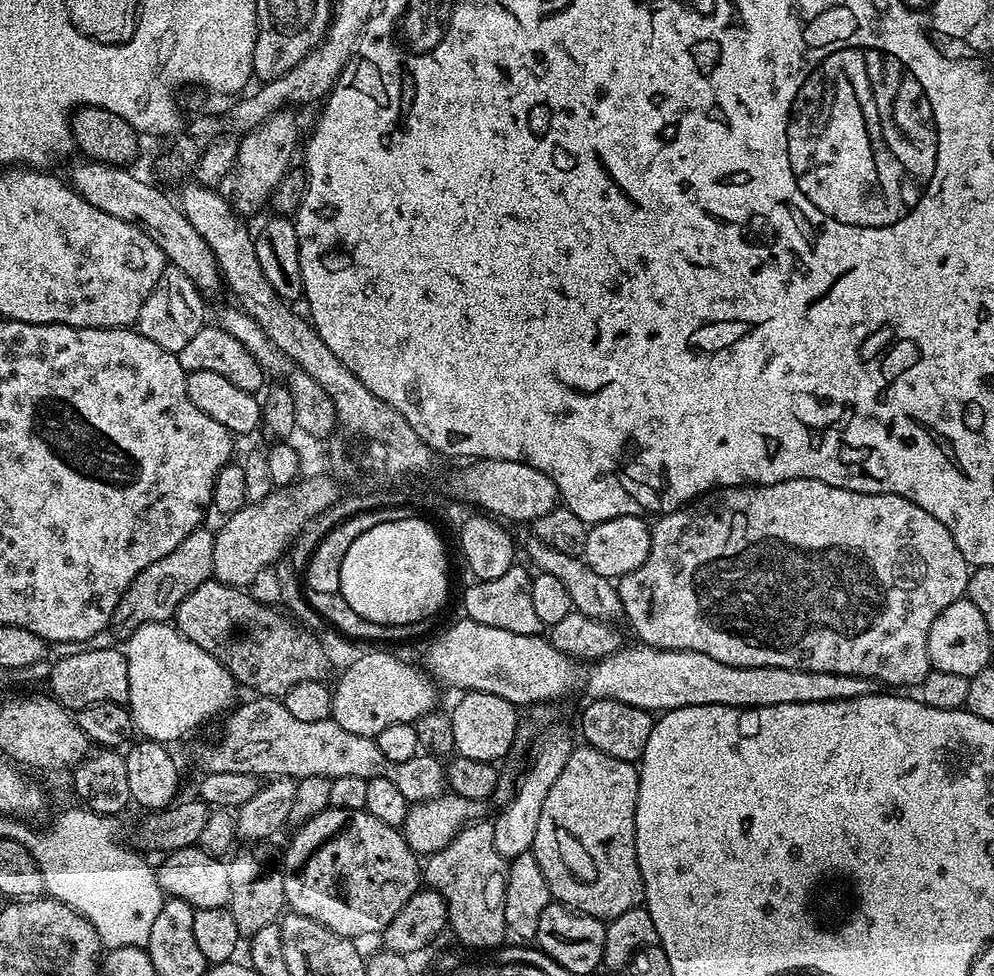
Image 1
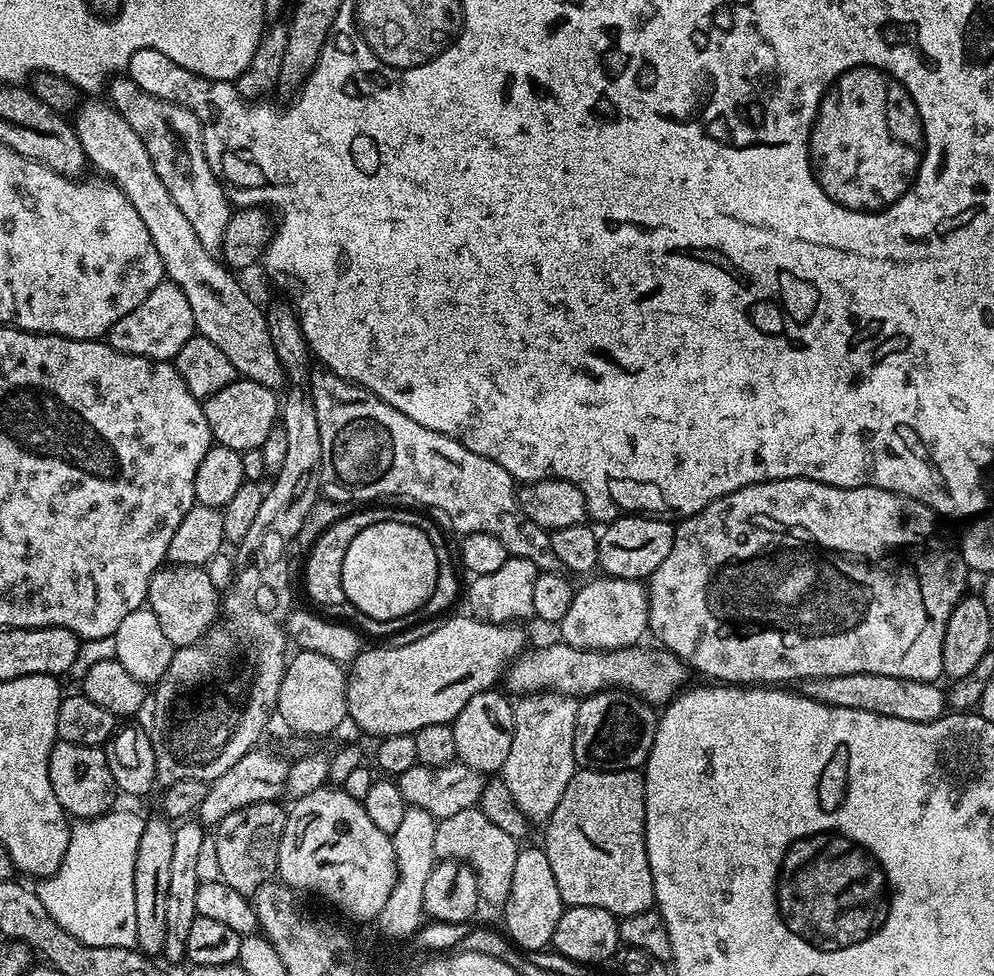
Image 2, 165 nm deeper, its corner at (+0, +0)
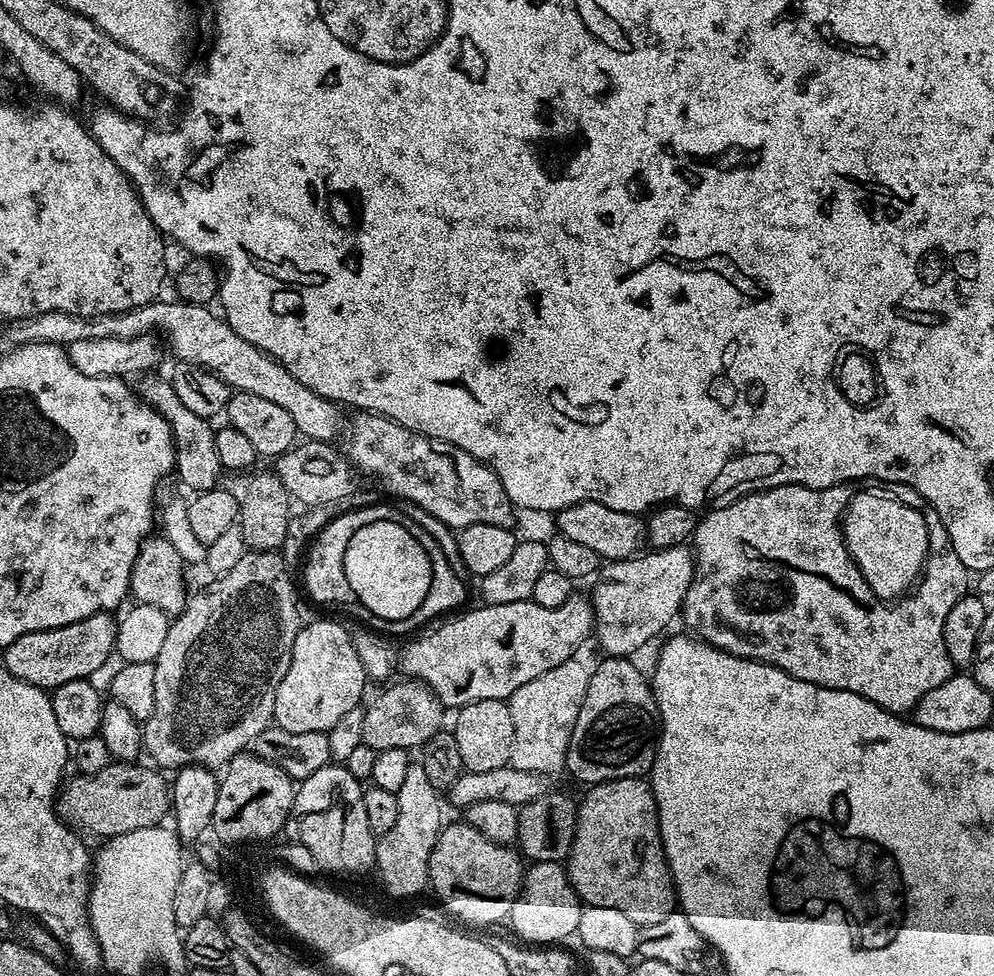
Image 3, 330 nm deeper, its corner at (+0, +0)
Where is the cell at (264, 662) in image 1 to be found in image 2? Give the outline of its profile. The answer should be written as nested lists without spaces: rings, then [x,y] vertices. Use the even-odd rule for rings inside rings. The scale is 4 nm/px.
[[[186,564],[161,566],[150,578],[147,607],[151,608],[162,634],[173,646],[189,648],[203,637],[204,633],[218,620],[218,588],[210,580],[210,574],[203,567]]]

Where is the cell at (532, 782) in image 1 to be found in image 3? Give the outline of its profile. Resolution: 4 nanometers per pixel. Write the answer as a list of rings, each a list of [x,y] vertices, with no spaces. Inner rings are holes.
[[[573,658],[562,662],[562,666],[554,666],[554,670],[546,670],[546,674],[534,678],[534,682],[518,686],[518,690],[508,697],[510,718],[514,718],[511,767],[549,778],[555,777],[555,772],[565,771],[570,734],[574,734],[574,722],[578,722],[582,698],[586,698],[589,675],[589,665],[584,665],[580,658]]]

